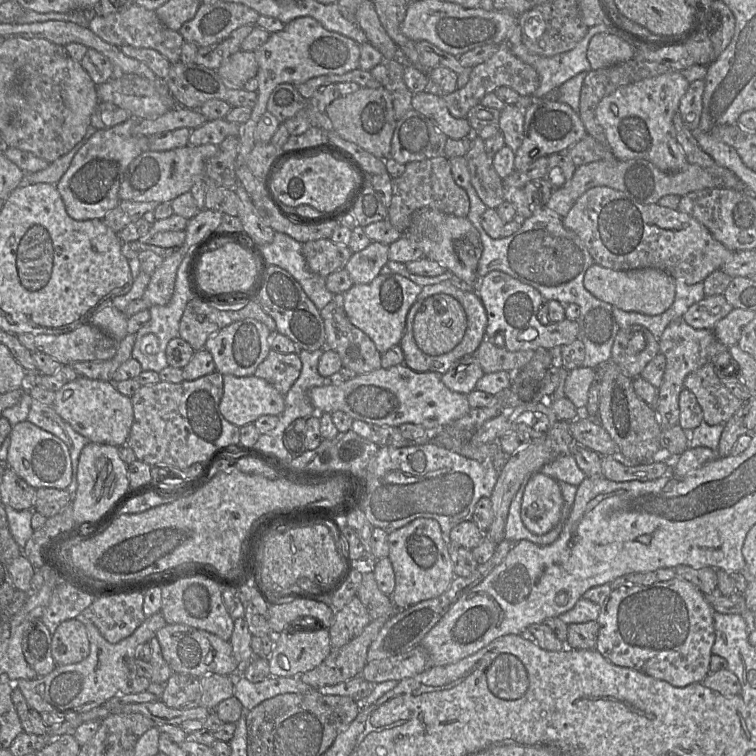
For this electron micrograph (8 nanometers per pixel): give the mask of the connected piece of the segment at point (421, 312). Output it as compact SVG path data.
M435 294L417 311L413 337L423 353L440 356L461 342L466 328L467 316L460 302L447 294Z

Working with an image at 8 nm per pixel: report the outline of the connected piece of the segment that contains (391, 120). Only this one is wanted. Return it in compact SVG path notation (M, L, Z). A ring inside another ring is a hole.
M382 86L360 87L357 91L341 95L325 109L332 122L333 131L379 159L390 157L391 140L396 126L391 94Z

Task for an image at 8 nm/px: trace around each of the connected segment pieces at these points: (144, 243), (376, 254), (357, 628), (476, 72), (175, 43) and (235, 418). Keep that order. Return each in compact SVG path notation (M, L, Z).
M151 227L146 235L129 244L137 252L150 250L164 259L177 251L184 244L185 238L185 231L155 232Z
M371 242L365 249L353 253L345 269L354 284L367 284L377 277L389 261L389 245Z
M354 596L341 610L337 610L333 623L329 627L332 649L338 649L347 644L371 621L361 600Z
M507 42L498 44L497 52L487 61L472 67L467 84L451 93L438 91L446 102L449 112L456 118L466 118L469 110L480 104L488 93L494 92L500 86L507 86L518 92L520 96L532 96L540 84L537 71L529 64L516 57Z
M133 3L123 12L94 16L88 28L105 42L119 48L124 45L136 48L150 48L165 56L171 64L180 61L181 47L184 43L183 36L179 31L166 27L155 11L148 10L136 3Z
M223 375L219 410L231 424L242 427L254 423L263 415L279 416L284 408L284 396L265 380L254 375Z

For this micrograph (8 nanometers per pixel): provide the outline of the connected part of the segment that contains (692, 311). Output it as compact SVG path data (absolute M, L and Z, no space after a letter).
M705 296L693 304L682 316L684 321L694 329L713 330L715 325L725 318L734 307L730 305L725 296Z

